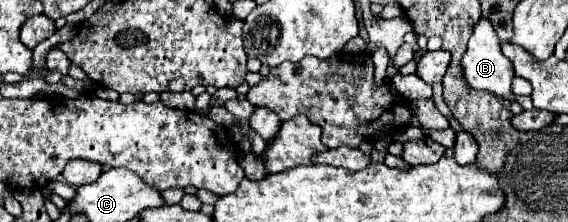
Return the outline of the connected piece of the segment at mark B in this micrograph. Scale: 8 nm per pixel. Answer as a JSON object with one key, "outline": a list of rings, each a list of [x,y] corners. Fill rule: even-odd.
{"outline":[[[481,18],[477,24],[475,24],[475,30],[469,38],[469,44],[467,44],[467,50],[463,54],[463,60],[461,60],[461,70],[463,70],[463,76],[467,80],[467,84],[475,90],[489,90],[497,96],[511,96],[511,80],[515,78],[515,72],[511,68],[511,60],[507,60],[501,52],[501,44],[499,44],[499,38],[491,26],[491,22],[487,18]]]}

